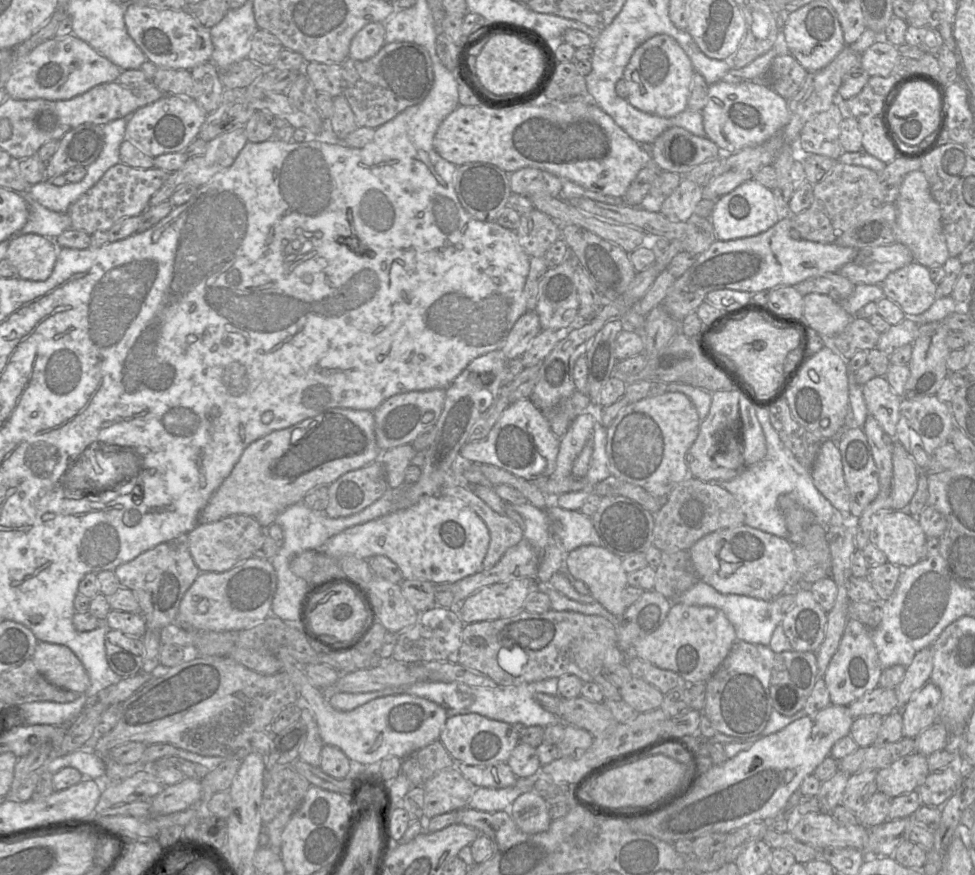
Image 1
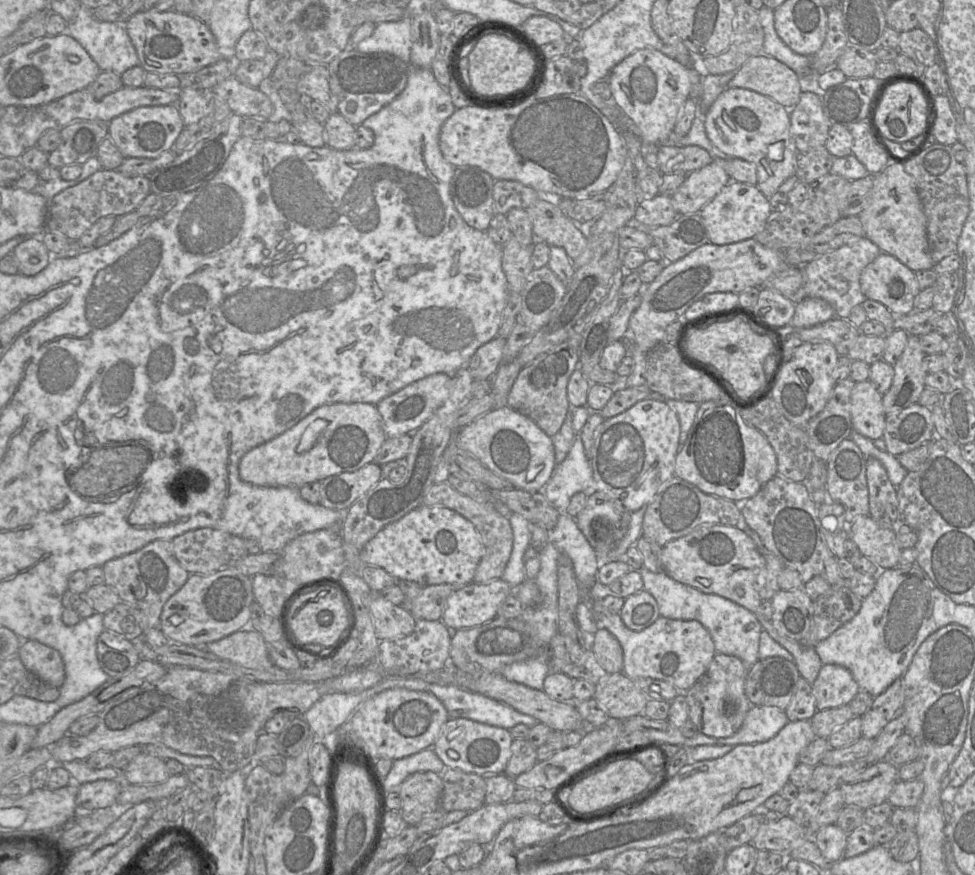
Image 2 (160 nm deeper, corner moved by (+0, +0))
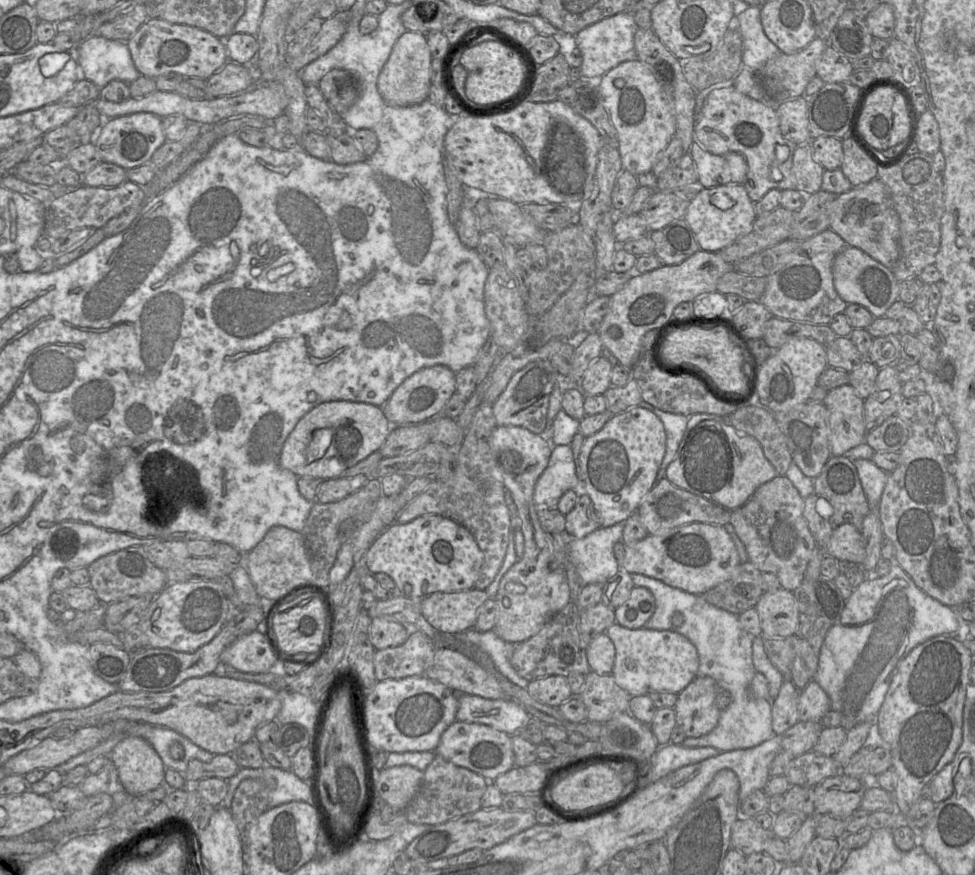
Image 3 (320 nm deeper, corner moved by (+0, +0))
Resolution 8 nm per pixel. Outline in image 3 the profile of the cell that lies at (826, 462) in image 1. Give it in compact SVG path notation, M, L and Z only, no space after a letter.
M777 475L762 484L740 508L731 510L730 524L745 546L749 562L762 573L776 575L781 588L794 591L805 578L805 571L818 546L803 517L804 498L786 477Z

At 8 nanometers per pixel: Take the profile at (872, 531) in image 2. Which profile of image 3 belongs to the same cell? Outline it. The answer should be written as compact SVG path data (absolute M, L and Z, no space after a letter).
M850 523L836 526L828 543L821 548L825 554L839 561L846 560L861 564L866 556L862 534Z

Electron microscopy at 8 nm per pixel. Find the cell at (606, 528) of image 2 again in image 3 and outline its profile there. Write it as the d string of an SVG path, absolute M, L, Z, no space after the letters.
M588 495L579 496L573 509L565 515L565 531L573 538L582 538L600 528L593 503Z

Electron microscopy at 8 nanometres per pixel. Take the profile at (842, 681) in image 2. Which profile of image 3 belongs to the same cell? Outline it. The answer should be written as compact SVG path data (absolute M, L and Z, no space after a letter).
M811 680L801 690L798 702L799 721L820 722L821 718L831 710L831 701L820 685Z

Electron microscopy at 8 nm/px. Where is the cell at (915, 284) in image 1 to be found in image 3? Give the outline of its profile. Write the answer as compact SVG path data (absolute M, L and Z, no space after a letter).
M846 246L836 256L832 273L838 295L848 304L864 306L875 318L885 316L886 311L898 300L899 281L892 269L884 266L859 248Z

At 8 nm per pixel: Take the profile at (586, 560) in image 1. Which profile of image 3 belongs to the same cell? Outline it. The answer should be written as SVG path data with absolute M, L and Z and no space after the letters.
M615 622L606 633L615 647L611 675L615 683L632 697L649 695L651 692L679 694L697 677L697 649L689 639L673 629L628 629Z

